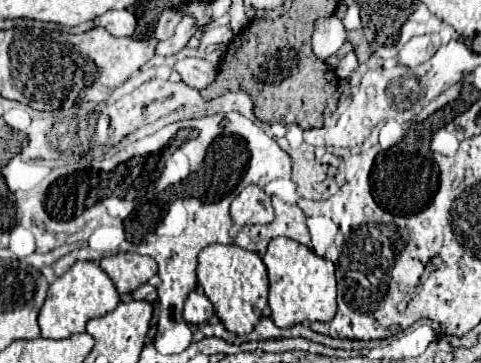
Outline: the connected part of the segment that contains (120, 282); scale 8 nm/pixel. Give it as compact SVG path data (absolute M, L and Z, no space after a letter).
M119 252L105 256L101 260L101 268L107 272L119 294L133 292L157 274L157 262L137 252Z

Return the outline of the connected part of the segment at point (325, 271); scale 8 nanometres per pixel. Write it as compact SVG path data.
M273 238L263 256L269 274L269 308L271 320L279 328L289 328L301 322L327 322L337 312L337 282L333 262L319 258L309 248L289 238Z

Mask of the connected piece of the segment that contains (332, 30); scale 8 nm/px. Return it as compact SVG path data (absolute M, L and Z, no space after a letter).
M337 14L319 18L315 22L313 52L319 60L327 60L331 54L335 54L345 40L347 40L347 32L345 32L343 20Z

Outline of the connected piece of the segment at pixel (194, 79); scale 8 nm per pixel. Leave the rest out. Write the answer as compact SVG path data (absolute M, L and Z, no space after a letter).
M183 58L175 64L175 70L181 74L187 86L193 86L197 90L207 88L217 76L217 66L213 66L205 58Z

